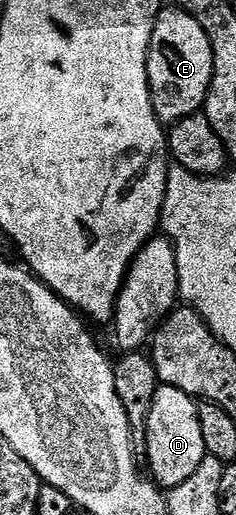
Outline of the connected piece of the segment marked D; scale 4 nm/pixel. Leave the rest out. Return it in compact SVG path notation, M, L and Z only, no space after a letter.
M158 386L151 401L151 409L145 422L145 455L149 458L149 471L154 483L162 489L183 485L206 457L203 433L199 426L199 403L183 389Z

